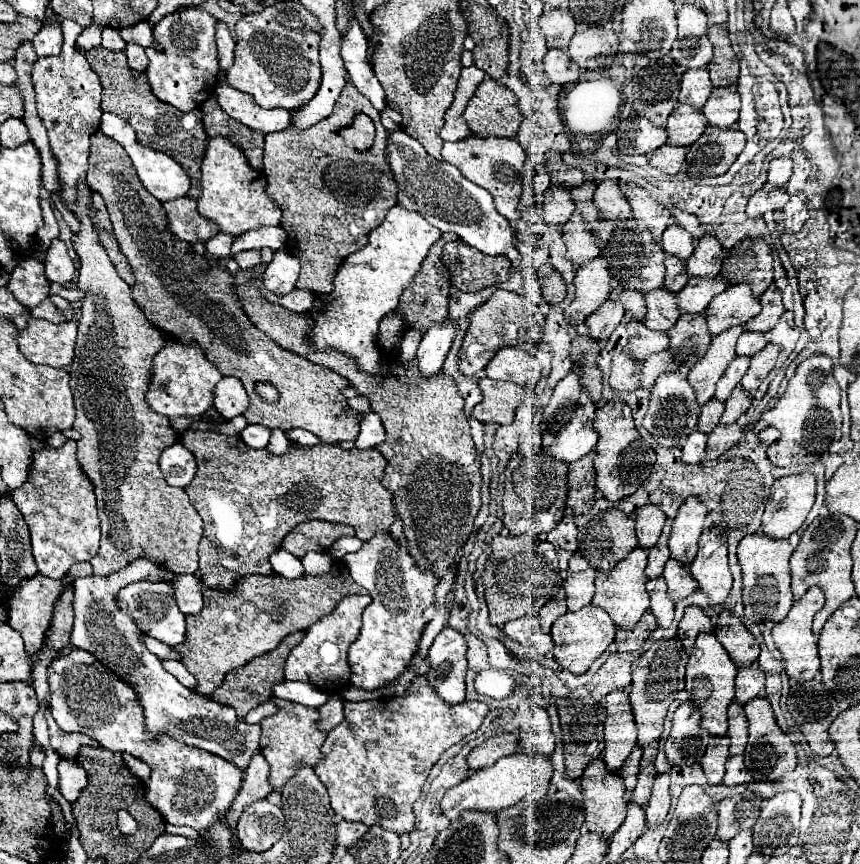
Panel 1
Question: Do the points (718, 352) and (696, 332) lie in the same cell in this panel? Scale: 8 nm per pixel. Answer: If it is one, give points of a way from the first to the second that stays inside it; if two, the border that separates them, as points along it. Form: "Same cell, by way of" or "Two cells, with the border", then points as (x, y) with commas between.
Two cells, with the border (685, 373), (687, 371), (690, 371), (704, 357), (704, 354), (706, 354), (708, 348), (710, 347), (710, 344), (712, 343), (711, 337)

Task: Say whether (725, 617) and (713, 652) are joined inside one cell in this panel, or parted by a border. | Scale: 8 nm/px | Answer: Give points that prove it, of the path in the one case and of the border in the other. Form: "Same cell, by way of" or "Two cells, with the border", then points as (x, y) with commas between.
Two cells, with the border (713, 633), (718, 642), (724, 647), (724, 650), (730, 655), (737, 670)

